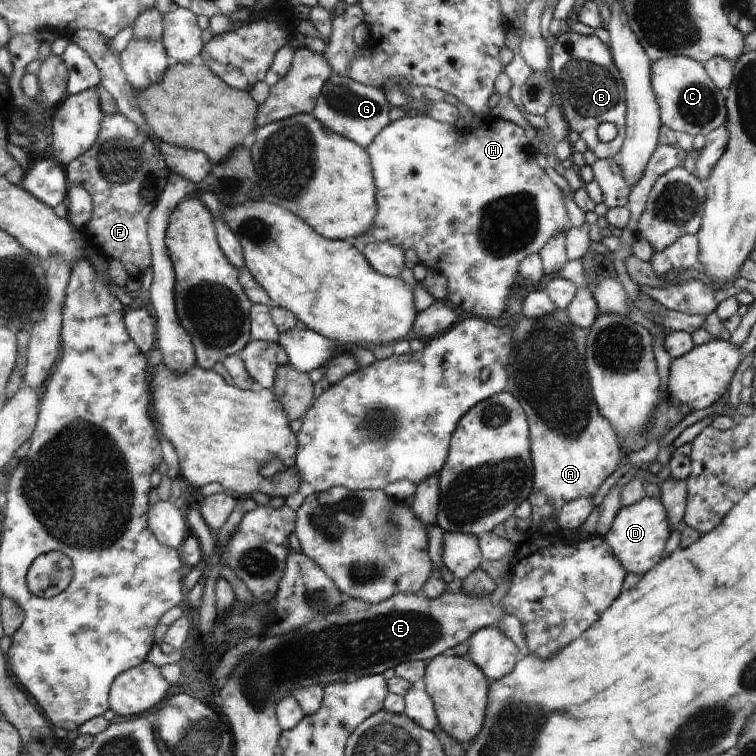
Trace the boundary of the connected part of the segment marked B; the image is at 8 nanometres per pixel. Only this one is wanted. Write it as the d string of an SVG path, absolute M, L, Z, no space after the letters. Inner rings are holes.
M564 28L552 39L549 55L553 103L564 110L568 131L576 132L598 159L616 160L625 143L626 102L621 72L616 70L610 50L594 35L578 36ZM604 122L611 122L618 129L618 136L605 144L597 136L597 128Z

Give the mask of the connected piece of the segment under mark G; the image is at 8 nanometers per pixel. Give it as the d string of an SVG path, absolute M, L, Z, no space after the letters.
M334 73L318 98L316 109L312 114L335 134L342 135L367 149L373 144L378 132L390 124L391 109L382 89L367 86L347 76Z

